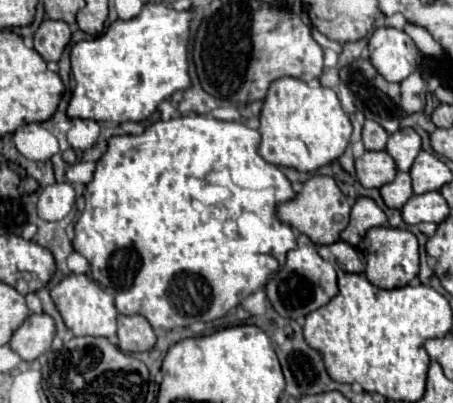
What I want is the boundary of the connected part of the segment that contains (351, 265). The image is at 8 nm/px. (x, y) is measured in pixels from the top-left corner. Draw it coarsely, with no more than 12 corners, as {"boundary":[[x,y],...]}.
{"boundary":[[344,240],[318,246],[324,260],[344,272],[364,272],[356,250]]}

